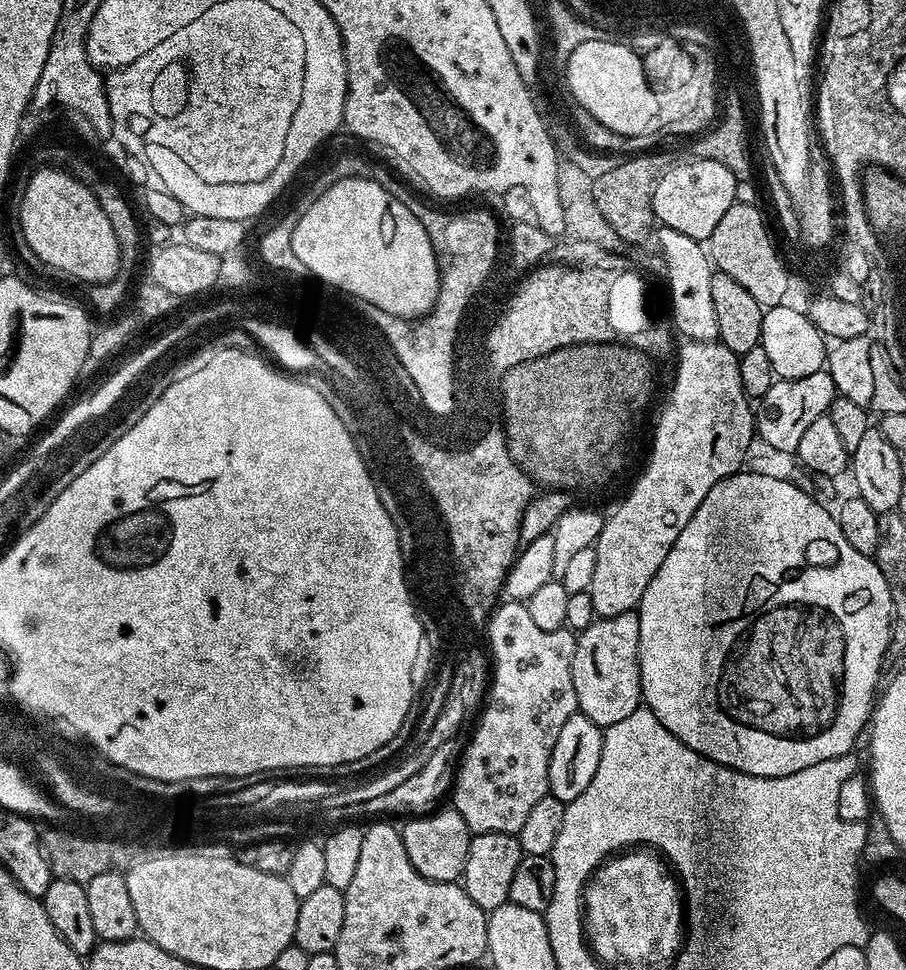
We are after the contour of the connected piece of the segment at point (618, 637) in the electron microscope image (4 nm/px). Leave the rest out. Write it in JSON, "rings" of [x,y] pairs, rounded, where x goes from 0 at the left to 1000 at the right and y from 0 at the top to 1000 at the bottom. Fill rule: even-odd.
{"rings":[[[696,630],[655,639],[652,645],[643,648],[637,655],[631,694],[634,695],[634,715],[636,716],[637,731],[647,740],[651,740],[651,744],[660,747],[663,753],[678,748],[678,744],[687,744],[687,740],[700,736],[700,732],[708,729],[709,726],[705,634],[701,630]]]}

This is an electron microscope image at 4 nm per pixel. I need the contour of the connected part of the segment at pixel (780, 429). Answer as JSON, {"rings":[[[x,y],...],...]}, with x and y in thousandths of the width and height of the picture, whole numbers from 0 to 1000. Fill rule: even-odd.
{"rings":[[[912,381],[890,386],[890,390],[853,391],[850,402],[845,402],[845,406],[838,409],[832,421],[833,448],[838,453],[840,449],[857,466],[877,467],[881,456],[885,456],[885,446],[898,436],[898,431],[913,426],[924,407],[921,392]]]}

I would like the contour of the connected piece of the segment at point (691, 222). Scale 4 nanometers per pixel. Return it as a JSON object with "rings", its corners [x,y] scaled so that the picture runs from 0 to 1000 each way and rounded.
{"rings":[[[756,164],[756,169],[743,168],[724,186],[720,197],[720,222],[732,234],[748,237],[774,249],[786,246],[792,229],[806,216],[811,206],[813,184],[797,167]]]}

